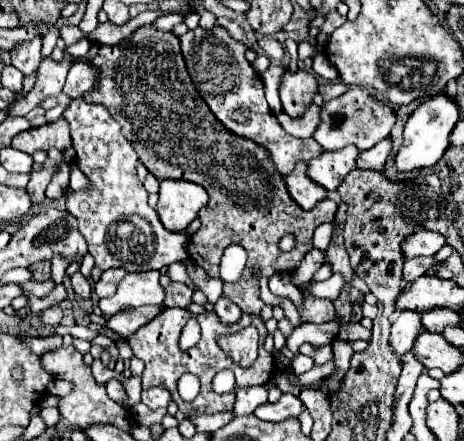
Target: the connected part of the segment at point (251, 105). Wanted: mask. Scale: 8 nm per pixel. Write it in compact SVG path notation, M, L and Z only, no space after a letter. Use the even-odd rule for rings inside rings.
M220 25L214 27L212 31L204 31L200 27L192 29L180 37L180 43L182 43L182 55L186 61L188 73L192 77L192 83L196 91L202 95L202 99L208 103L214 117L230 133L246 139L254 139L254 143L258 143L260 147L266 147L280 175L288 175L294 169L296 161L302 159L308 163L310 159L314 159L324 151L312 137L298 139L288 135L280 127L278 119L274 117L274 113L266 103L260 75L244 57L246 45L234 41Z

